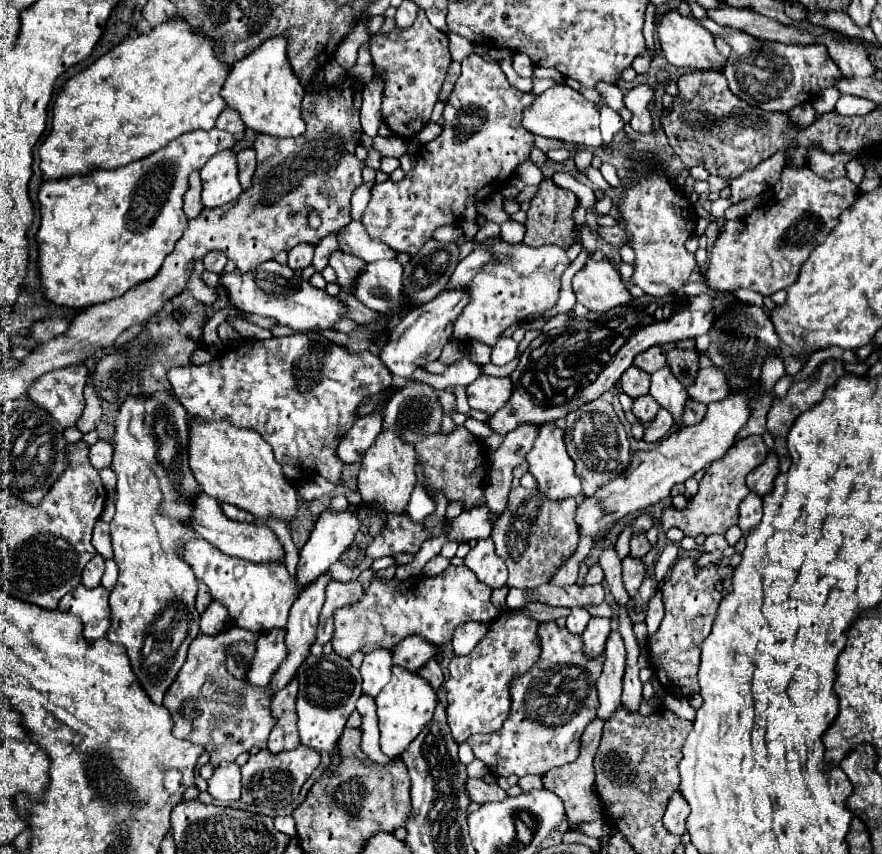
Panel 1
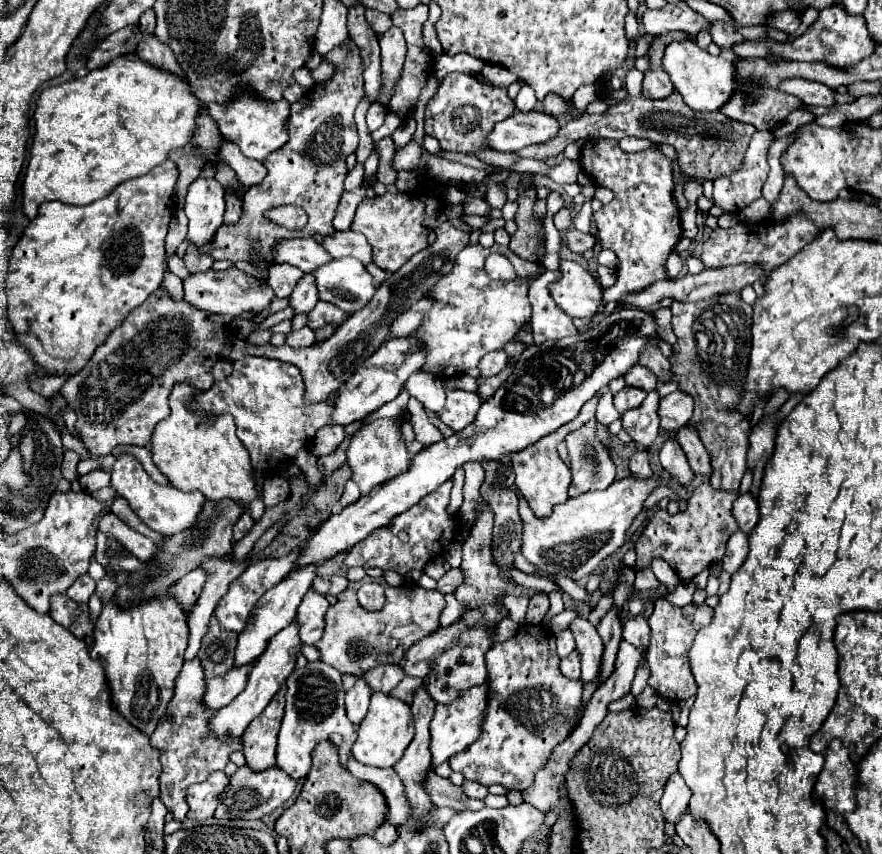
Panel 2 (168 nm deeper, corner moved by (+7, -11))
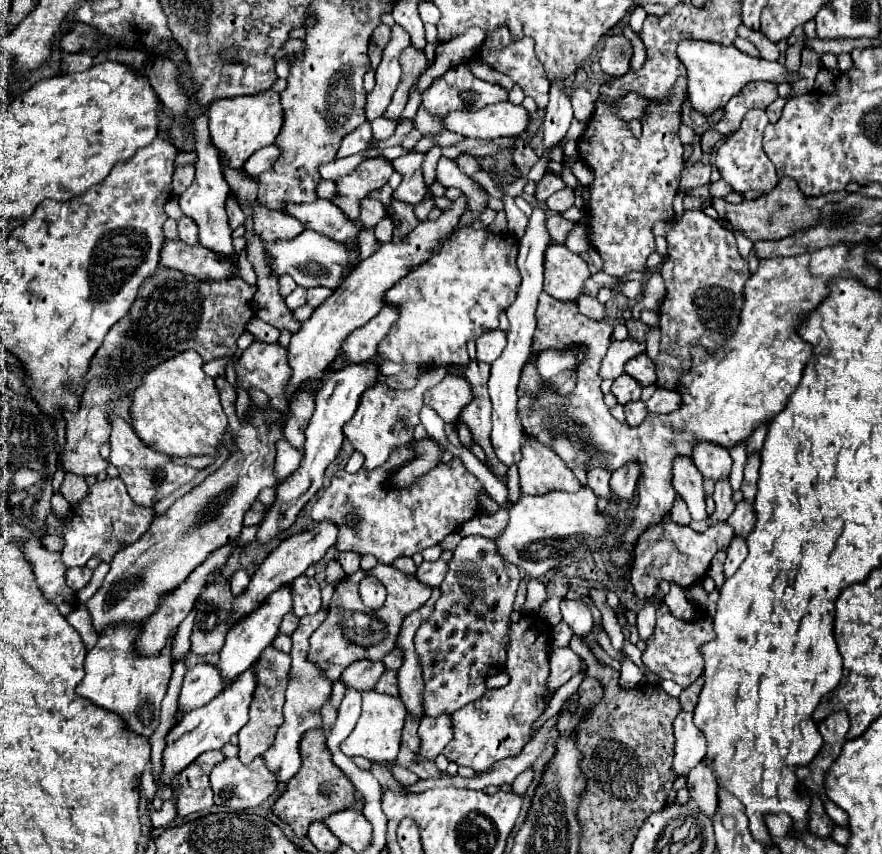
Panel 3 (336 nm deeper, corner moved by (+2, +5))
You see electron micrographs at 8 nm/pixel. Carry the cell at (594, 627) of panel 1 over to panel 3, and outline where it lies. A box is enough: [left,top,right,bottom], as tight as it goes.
[547,646,579,692]

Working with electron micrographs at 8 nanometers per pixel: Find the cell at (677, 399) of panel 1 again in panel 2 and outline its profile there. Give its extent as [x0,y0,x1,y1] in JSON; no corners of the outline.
[660,436,692,486]

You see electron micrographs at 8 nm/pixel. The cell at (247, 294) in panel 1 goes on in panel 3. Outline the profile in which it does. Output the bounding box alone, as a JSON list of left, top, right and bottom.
[161,240,239,280]

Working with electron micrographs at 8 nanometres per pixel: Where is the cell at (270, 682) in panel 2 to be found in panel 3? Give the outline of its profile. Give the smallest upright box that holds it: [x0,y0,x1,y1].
[155,668,255,786]

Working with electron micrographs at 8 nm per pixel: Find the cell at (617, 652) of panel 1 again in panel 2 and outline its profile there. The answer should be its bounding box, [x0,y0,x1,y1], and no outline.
[570,618,602,684]

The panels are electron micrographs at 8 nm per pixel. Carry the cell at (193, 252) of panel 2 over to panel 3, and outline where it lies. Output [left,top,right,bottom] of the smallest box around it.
[177,216,197,244]

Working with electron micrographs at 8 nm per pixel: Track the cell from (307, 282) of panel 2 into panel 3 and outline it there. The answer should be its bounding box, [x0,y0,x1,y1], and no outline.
[285,286,307,312]

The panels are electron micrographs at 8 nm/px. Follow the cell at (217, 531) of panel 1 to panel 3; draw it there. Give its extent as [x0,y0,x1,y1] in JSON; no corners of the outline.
[107,414,197,508]

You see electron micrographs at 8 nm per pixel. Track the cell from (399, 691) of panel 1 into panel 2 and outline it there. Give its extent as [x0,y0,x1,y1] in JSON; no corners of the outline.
[352,692,414,768]

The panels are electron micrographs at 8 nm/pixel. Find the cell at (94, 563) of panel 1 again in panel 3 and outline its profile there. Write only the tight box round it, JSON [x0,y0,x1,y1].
[65,566,93,592]

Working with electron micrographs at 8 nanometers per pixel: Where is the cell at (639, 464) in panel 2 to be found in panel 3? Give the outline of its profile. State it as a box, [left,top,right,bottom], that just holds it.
[611,462,639,502]

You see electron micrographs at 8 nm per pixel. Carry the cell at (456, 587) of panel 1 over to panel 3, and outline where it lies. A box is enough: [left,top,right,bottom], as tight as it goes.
[309,564,431,682]

